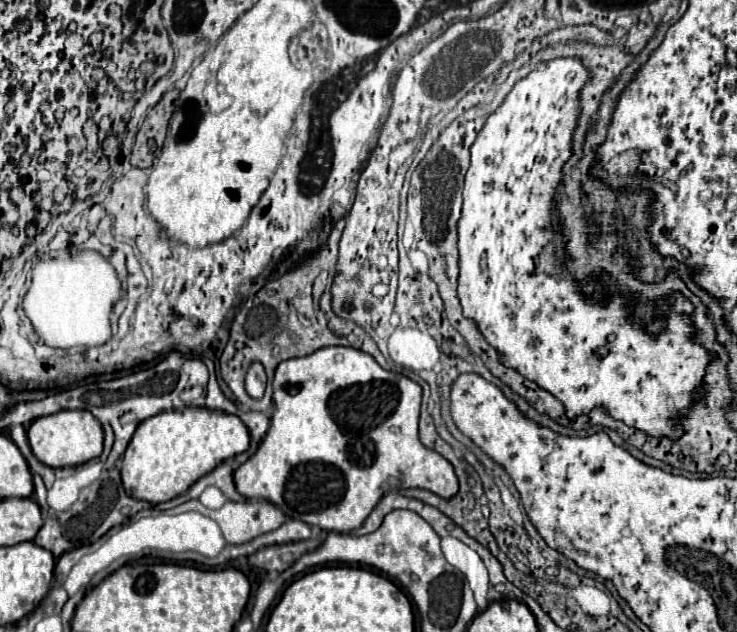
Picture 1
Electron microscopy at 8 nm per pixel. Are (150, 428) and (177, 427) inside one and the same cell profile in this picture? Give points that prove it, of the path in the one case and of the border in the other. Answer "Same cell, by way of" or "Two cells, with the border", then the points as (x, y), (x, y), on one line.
Same cell, by way of (162, 423)

